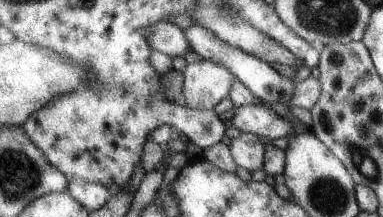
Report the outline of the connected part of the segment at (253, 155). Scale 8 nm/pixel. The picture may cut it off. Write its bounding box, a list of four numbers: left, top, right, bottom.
[228,132,265,172]

